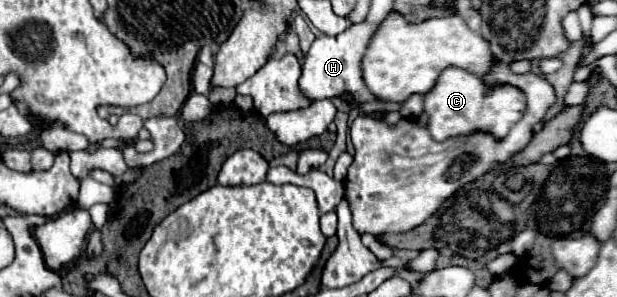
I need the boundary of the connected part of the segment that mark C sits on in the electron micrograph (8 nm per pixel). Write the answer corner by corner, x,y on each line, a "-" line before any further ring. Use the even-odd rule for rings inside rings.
447,67
435,87
425,95
425,113
429,117
429,133
435,141
451,137
467,137
471,133
491,133
495,139
507,137
509,129
523,117
527,109
525,93
507,83
487,85
481,77
459,67

